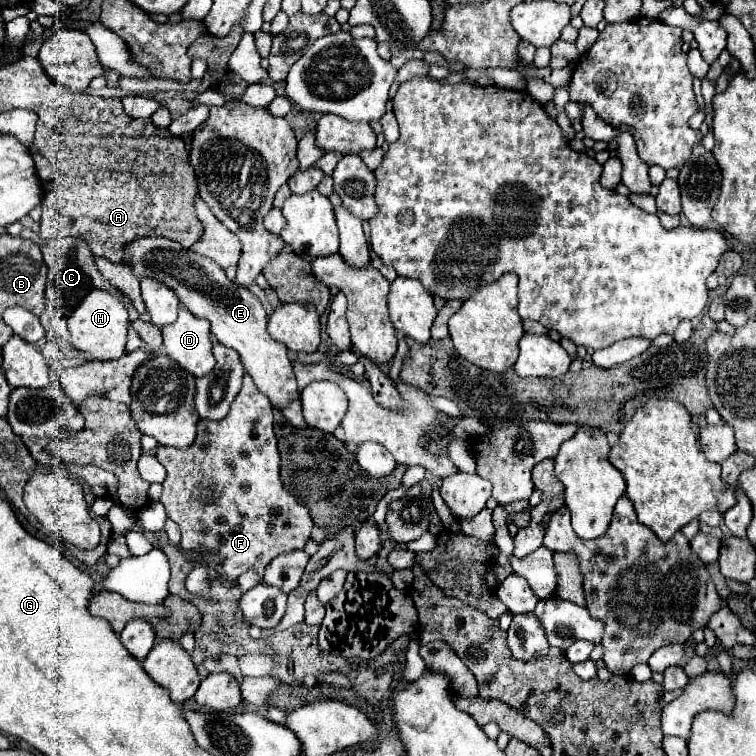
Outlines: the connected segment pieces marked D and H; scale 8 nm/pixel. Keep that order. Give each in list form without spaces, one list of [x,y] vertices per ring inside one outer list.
[[[180,305],[178,319],[162,327],[162,335],[164,345],[160,353],[168,355],[196,379],[208,375],[214,369],[216,359],[212,355],[210,323],[206,319],[194,317]]]
[[[92,289],[86,299],[80,303],[80,307],[70,315],[68,319],[68,331],[70,331],[70,345],[76,351],[88,353],[92,359],[120,359],[124,355],[126,345],[126,331],[128,331],[128,311],[122,305],[122,301],[100,289]]]

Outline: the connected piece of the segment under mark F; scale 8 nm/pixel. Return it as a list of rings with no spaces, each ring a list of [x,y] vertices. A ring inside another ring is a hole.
[[[244,375],[242,391],[240,391],[238,397],[234,399],[234,405],[230,407],[230,413],[228,413],[228,417],[226,417],[224,421],[220,421],[220,423],[216,423],[216,421],[198,421],[196,439],[194,439],[194,443],[192,443],[190,447],[186,447],[186,449],[176,449],[176,447],[164,447],[164,445],[160,445],[156,451],[158,451],[156,459],[158,459],[158,461],[166,467],[166,471],[168,471],[168,475],[166,475],[164,483],[162,483],[164,491],[162,491],[160,501],[162,501],[164,507],[168,509],[168,517],[170,517],[172,521],[176,521],[176,523],[180,525],[180,529],[182,529],[182,543],[180,543],[182,551],[186,551],[186,553],[194,553],[194,551],[196,551],[196,553],[212,553],[212,555],[216,555],[216,557],[220,559],[220,563],[222,563],[222,569],[224,569],[226,577],[228,577],[230,581],[236,581],[236,579],[238,579],[244,571],[248,571],[248,569],[258,571],[258,575],[262,577],[262,575],[264,575],[264,567],[266,567],[274,557],[278,557],[280,553],[304,549],[306,541],[310,539],[312,519],[310,519],[310,515],[308,515],[308,509],[306,509],[304,505],[300,505],[300,503],[294,499],[294,495],[290,495],[290,493],[282,487],[282,481],[280,481],[280,453],[278,453],[278,447],[276,447],[274,429],[272,429],[272,403],[266,399],[264,393],[258,391],[258,387],[254,385],[254,381],[252,381],[248,375]]]

